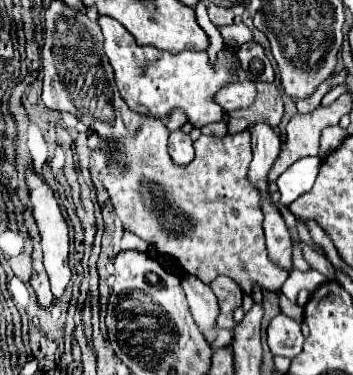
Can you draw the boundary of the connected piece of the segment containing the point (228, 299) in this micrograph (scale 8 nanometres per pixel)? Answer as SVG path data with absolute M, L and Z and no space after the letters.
M220 275L220 277L214 279L214 283L210 285L210 289L216 295L218 307L220 307L220 315L216 319L218 329L222 329L222 327L234 327L232 311L242 301L242 291L240 291L238 283L234 279L228 279L228 277Z

